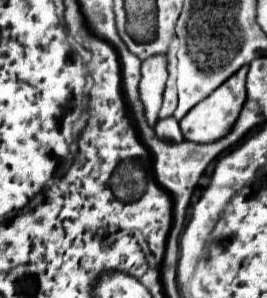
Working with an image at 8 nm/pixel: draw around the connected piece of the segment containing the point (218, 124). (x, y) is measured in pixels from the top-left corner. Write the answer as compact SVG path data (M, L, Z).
M248 66L240 68L240 72L236 72L236 76L228 80L228 84L222 84L220 88L216 88L216 92L208 96L208 100L196 104L196 108L192 108L192 112L188 112L188 116L180 120L180 130L182 130L184 140L198 142L198 144L206 144L206 142L212 144L216 140L222 140L232 130L242 110L242 104L246 100L246 70Z

